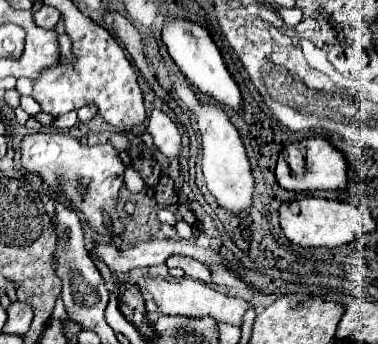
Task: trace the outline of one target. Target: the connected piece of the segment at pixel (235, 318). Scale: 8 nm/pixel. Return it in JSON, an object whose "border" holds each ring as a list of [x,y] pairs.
{"border":[[[146,278],[144,280],[144,288],[146,292],[152,296],[152,300],[158,306],[160,314],[182,314],[182,316],[192,316],[192,318],[202,318],[202,316],[212,316],[218,324],[226,322],[226,324],[242,324],[242,316],[244,312],[250,308],[248,302],[238,300],[238,298],[230,298],[222,292],[216,292],[214,288],[210,288],[208,284],[200,282],[200,280],[190,280],[190,278],[182,278],[182,280],[162,280],[162,278]]]}

